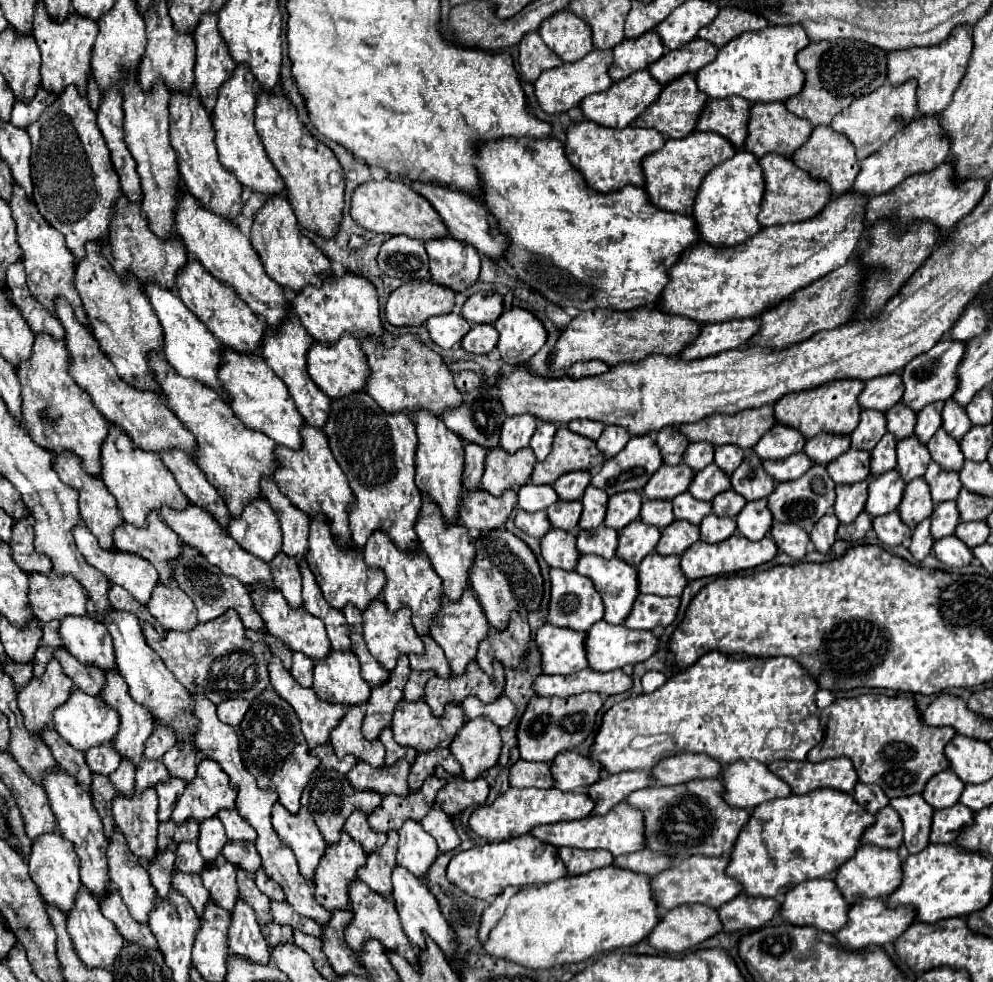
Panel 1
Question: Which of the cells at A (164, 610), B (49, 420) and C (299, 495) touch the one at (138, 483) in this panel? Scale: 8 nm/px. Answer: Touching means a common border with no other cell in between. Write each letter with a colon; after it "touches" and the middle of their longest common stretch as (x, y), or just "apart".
A: apart
B: touches (100, 449)
C: apart

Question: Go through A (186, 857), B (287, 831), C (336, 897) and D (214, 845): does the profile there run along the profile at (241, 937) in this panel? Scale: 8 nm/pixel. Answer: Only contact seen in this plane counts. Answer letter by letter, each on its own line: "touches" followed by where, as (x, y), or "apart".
A: apart
B: apart
C: apart
D: apart

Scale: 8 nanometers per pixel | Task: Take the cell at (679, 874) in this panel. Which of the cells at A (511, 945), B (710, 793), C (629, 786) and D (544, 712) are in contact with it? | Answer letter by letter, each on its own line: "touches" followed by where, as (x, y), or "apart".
A: touches (652, 896)
B: touches (700, 855)
C: apart
D: apart

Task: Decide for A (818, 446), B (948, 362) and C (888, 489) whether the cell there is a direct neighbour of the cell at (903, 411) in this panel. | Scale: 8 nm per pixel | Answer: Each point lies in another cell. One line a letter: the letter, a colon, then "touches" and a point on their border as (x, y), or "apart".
A: apart
B: touches (908, 407)
C: apart

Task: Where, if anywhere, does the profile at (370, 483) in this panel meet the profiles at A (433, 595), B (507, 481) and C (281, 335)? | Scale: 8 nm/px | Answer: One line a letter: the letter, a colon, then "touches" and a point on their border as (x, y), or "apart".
A: touches (391, 539)
B: apart
C: touches (327, 414)

